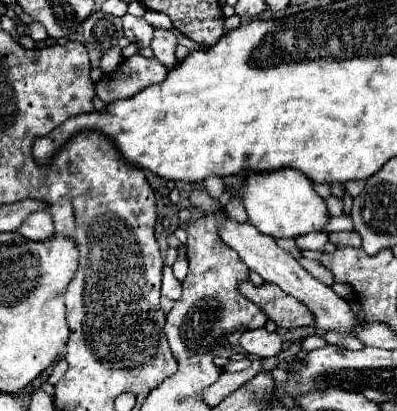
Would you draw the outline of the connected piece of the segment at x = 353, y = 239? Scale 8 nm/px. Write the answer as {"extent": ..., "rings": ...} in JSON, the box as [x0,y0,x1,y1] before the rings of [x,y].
{"extent":[329,230,361,248],"rings":[[[355,230],[353,232],[333,232],[333,234],[329,234],[329,240],[335,242],[335,246],[361,248],[361,236]]]}

